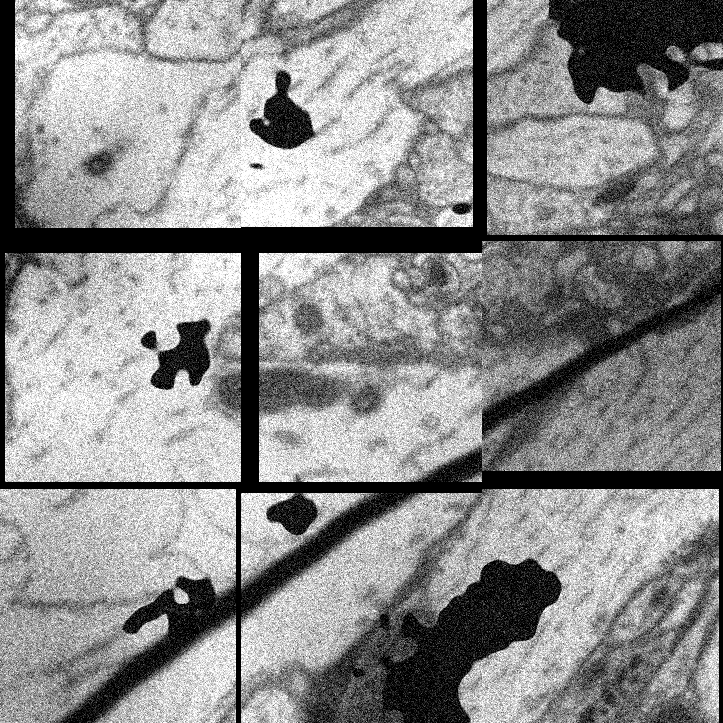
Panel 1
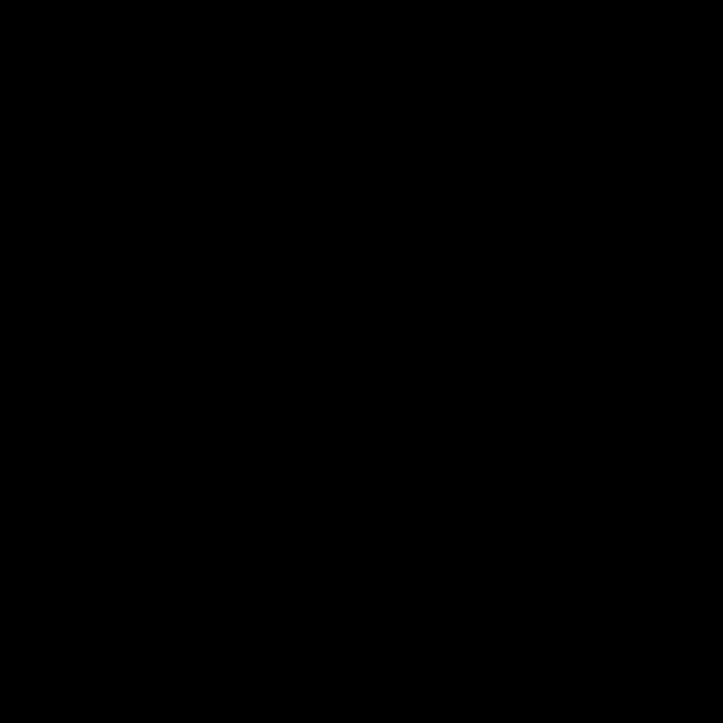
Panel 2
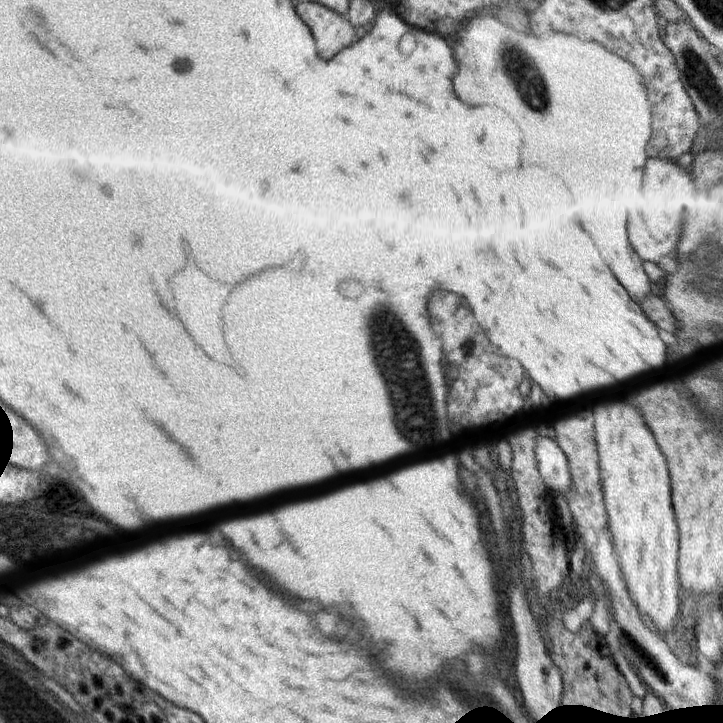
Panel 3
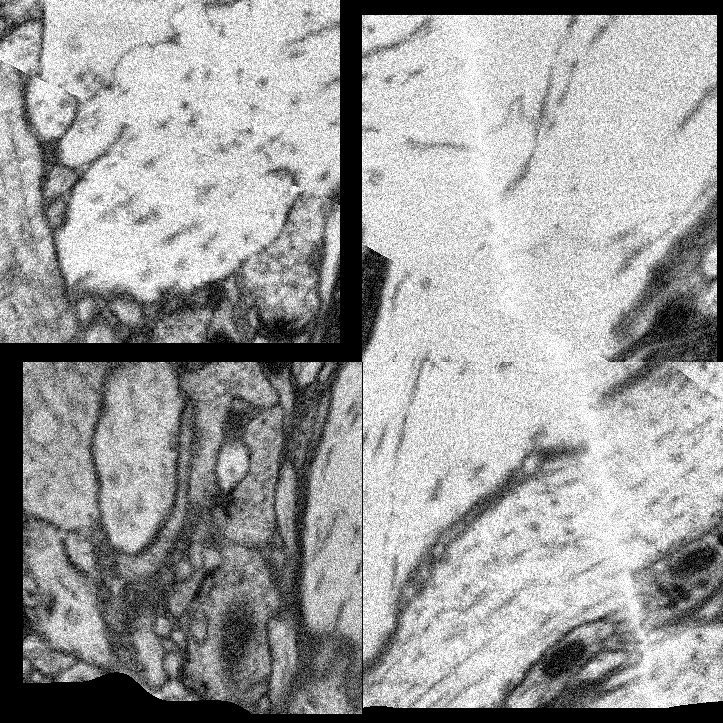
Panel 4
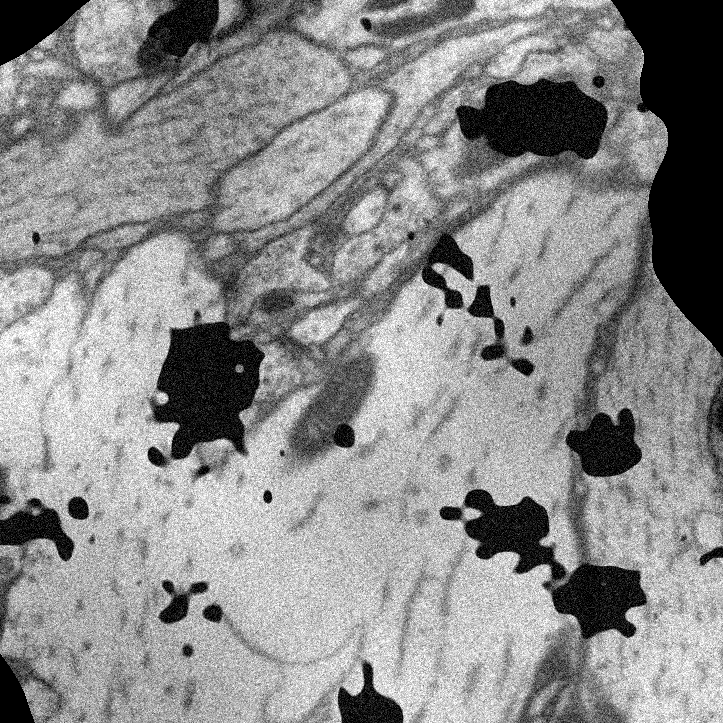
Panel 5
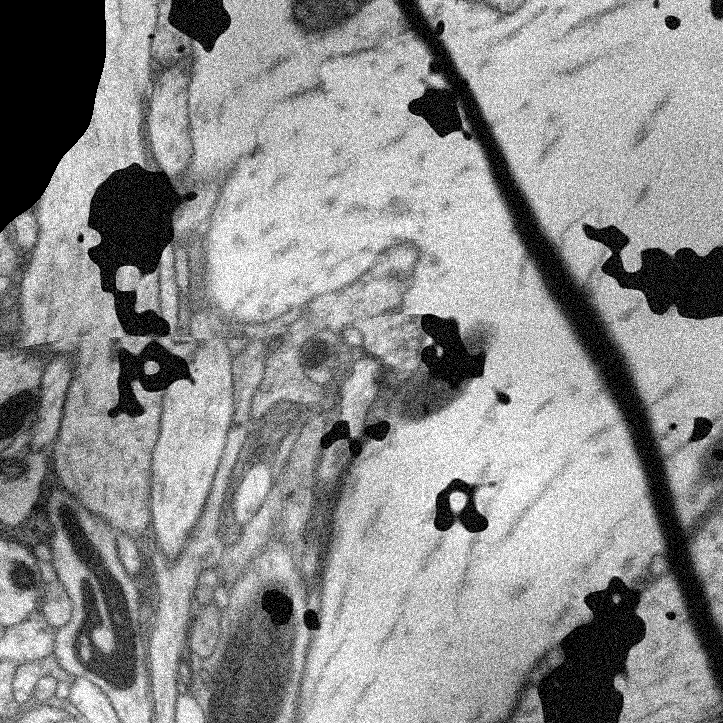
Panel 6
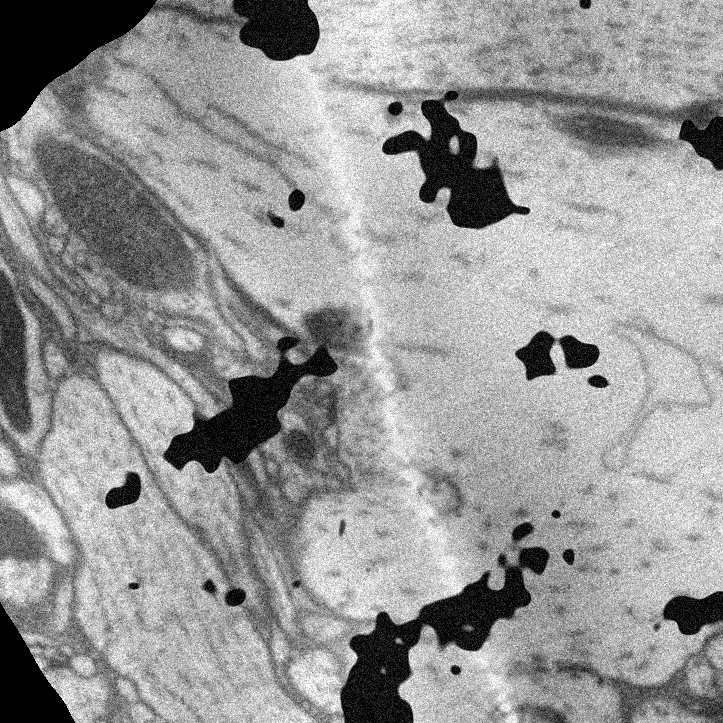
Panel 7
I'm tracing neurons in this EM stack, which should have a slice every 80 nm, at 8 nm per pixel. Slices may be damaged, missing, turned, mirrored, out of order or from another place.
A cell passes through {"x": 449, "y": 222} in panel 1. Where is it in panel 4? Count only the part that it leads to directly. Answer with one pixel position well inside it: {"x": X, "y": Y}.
{"x": 235, "y": 461}

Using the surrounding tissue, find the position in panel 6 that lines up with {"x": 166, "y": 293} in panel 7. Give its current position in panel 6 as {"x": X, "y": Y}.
{"x": 251, "y": 564}

